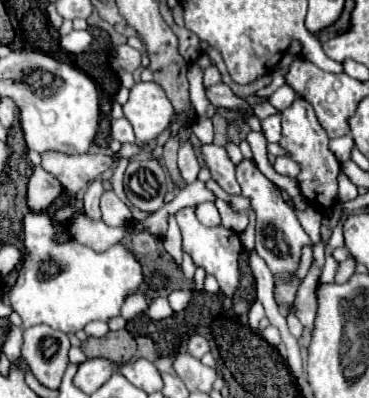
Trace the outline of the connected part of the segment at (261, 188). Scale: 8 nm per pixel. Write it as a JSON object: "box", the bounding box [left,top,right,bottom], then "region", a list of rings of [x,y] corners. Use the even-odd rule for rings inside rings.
{"box":[237,161,313,315],"region":[[[243,161],[241,165],[237,165],[237,181],[241,185],[241,195],[243,197],[251,197],[251,205],[257,213],[257,239],[255,239],[255,251],[257,255],[267,263],[267,267],[271,269],[273,277],[275,277],[275,301],[279,305],[281,315],[289,315],[293,309],[293,299],[295,293],[301,285],[301,279],[291,277],[297,269],[299,269],[299,261],[301,261],[301,249],[305,245],[313,247],[313,241],[309,239],[309,235],[303,231],[301,223],[295,217],[295,211],[283,201],[279,189],[251,163],[251,161]],[[273,227],[275,235],[265,235],[265,229]]]}

